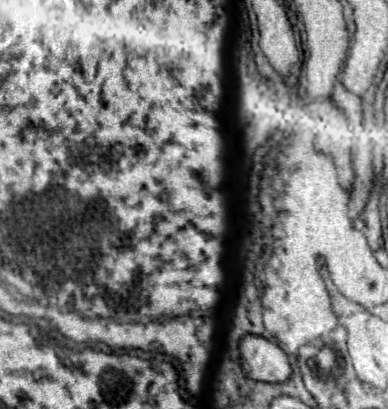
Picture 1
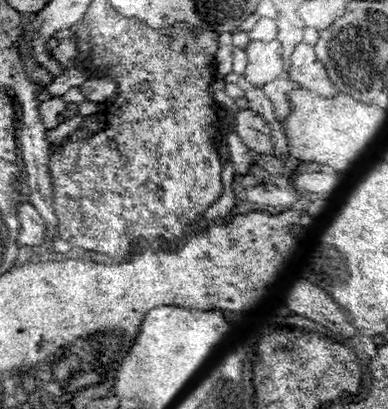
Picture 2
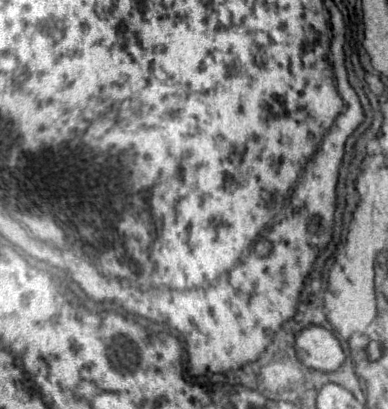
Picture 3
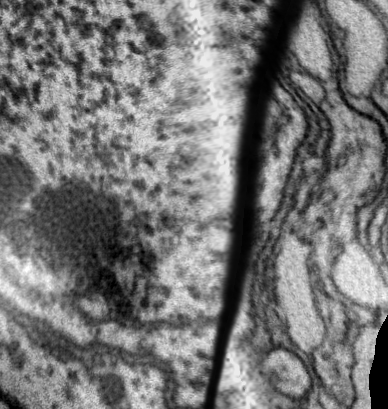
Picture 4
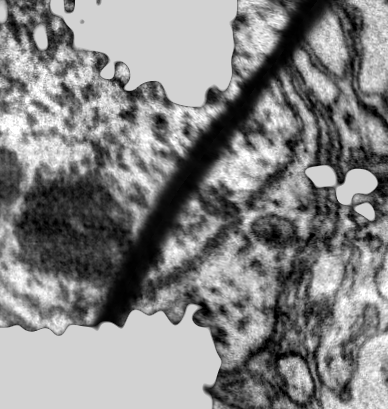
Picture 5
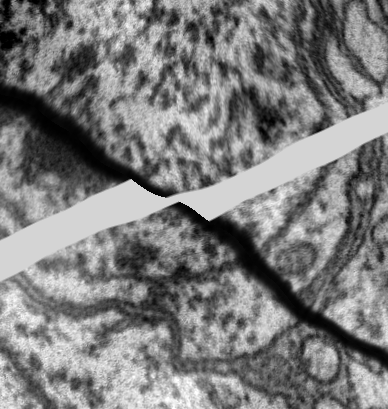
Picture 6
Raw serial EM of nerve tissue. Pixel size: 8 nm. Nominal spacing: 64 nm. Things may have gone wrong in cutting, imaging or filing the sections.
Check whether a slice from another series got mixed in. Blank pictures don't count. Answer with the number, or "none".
2

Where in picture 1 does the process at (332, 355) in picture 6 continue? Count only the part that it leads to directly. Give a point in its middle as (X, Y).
(263, 361)

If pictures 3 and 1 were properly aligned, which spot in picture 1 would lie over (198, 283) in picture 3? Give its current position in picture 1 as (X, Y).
(197, 313)

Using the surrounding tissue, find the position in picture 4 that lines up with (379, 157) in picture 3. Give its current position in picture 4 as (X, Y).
(330, 166)

